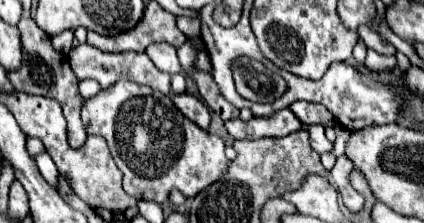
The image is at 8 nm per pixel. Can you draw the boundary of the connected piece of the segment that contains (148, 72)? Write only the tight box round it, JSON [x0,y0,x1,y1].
[68,44,170,94]

